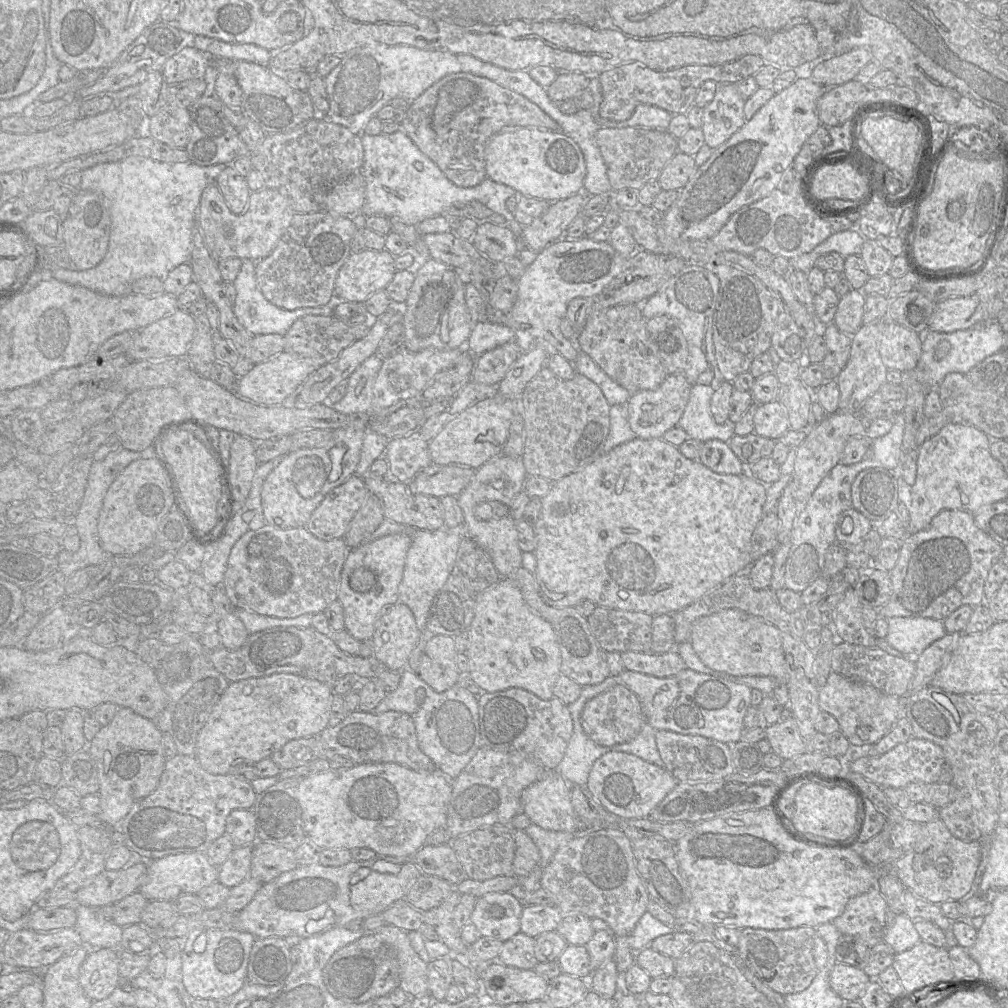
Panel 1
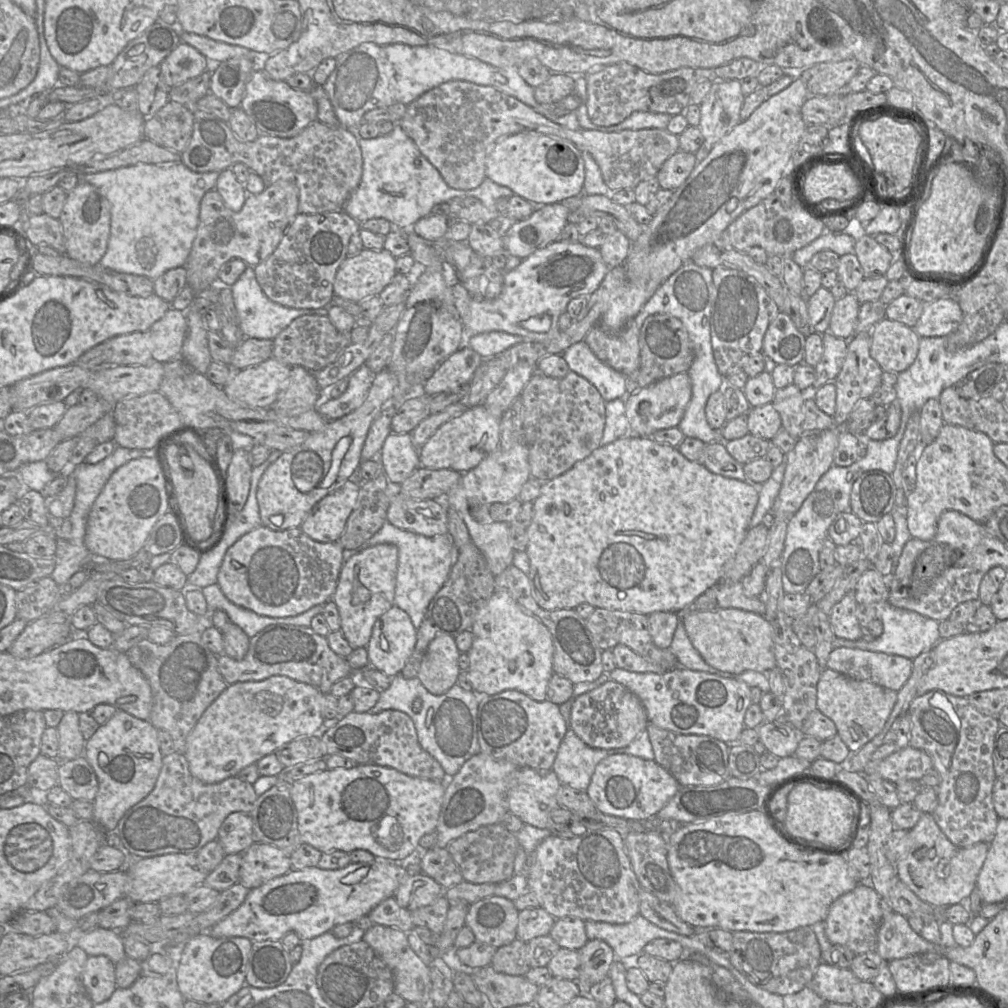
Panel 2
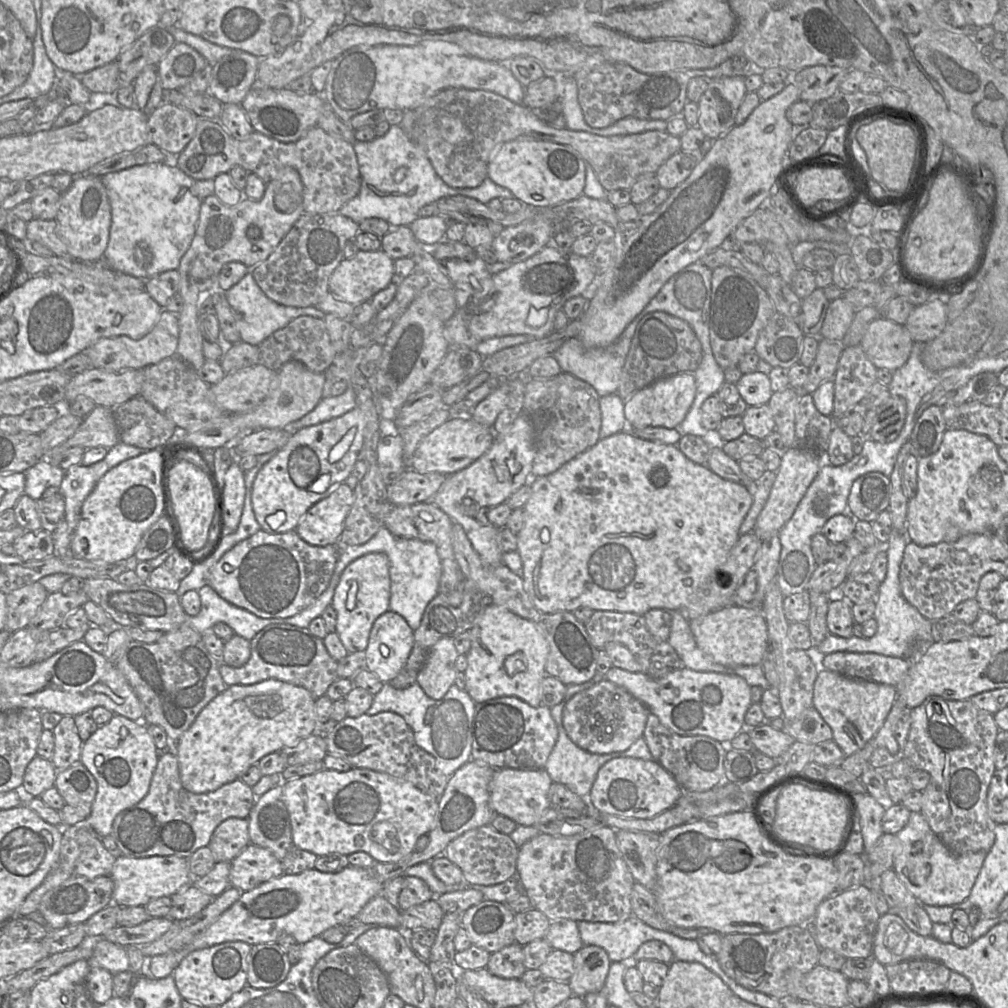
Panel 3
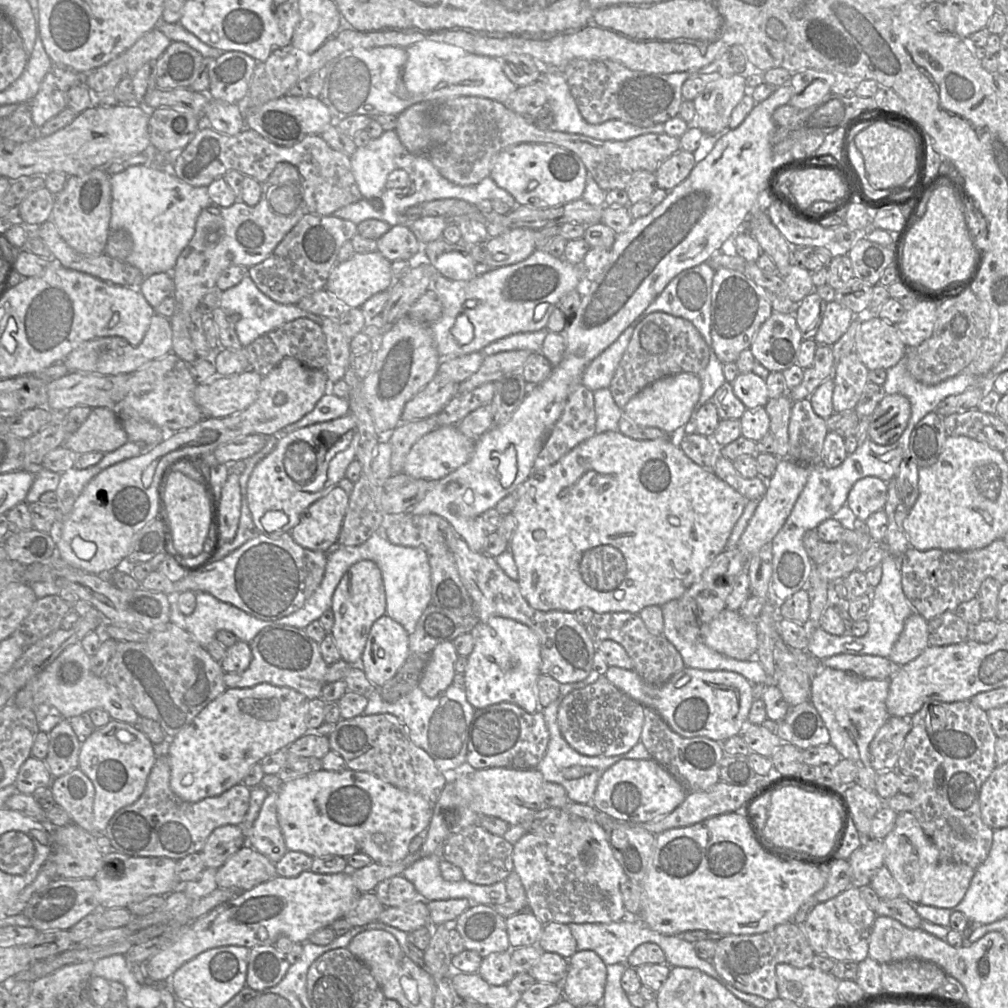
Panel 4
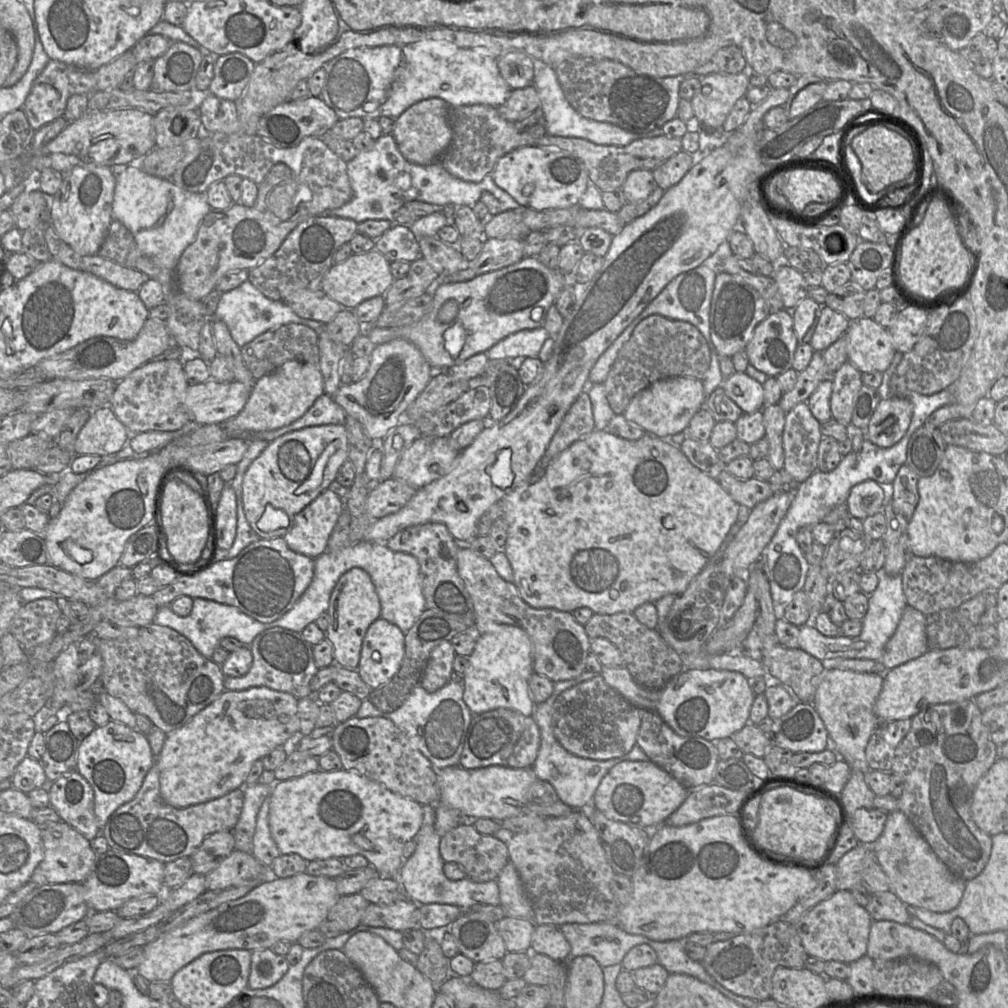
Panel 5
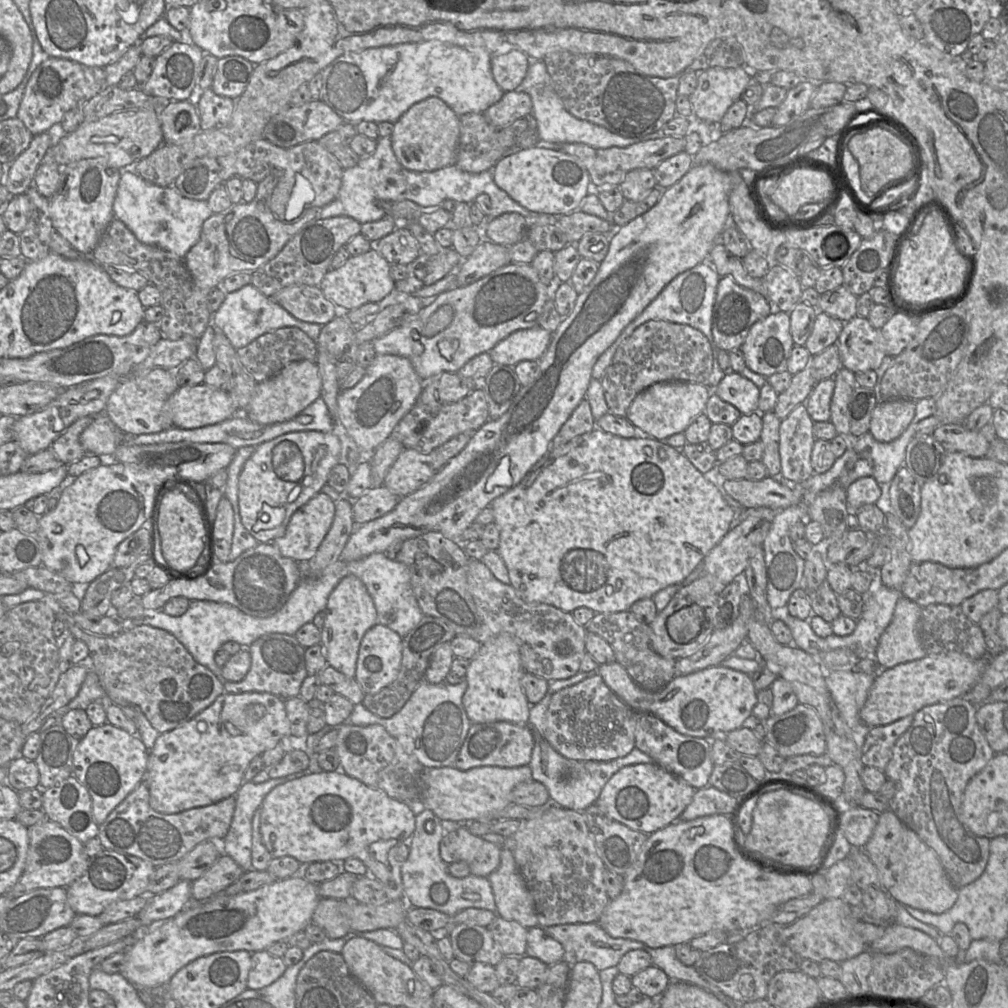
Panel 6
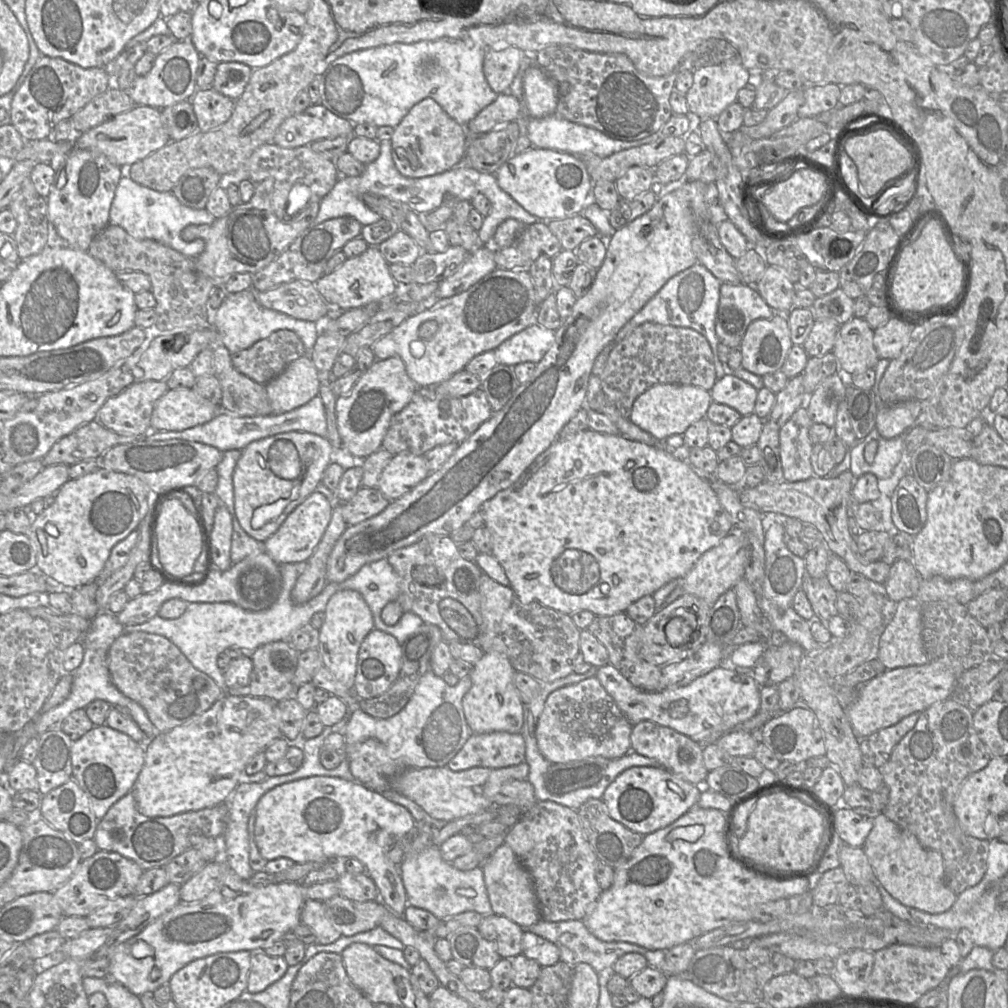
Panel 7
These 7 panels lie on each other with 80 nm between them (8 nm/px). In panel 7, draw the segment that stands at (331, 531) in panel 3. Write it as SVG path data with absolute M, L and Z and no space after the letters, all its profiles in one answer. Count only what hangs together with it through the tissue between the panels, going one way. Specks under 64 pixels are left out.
M314 491L288 515L278 530L262 544L262 550L278 565L305 564L321 541L331 521L332 511L332 503L322 493Z

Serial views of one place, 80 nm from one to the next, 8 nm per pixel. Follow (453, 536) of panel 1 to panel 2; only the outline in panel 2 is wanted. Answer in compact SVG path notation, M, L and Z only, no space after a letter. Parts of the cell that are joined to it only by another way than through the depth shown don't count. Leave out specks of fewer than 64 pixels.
M388 521L356 551L378 544L393 544L398 548L394 605L404 610L409 615L414 627L418 629L431 600L444 585L451 572L458 556L458 548L455 547L448 533L426 537L400 529Z

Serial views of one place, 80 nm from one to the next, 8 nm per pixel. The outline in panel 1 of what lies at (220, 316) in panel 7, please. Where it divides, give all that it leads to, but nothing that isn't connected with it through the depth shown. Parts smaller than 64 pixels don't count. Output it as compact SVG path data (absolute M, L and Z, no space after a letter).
M241 259L242 267L233 284L236 289L236 301L233 306L234 313L238 321L252 336L263 334L280 334L285 335L290 327L298 319L307 315L332 316L337 305L343 303L343 298L333 295L331 300L323 306L305 307L295 310L280 308L269 302L261 292L256 278L256 261L250 259Z

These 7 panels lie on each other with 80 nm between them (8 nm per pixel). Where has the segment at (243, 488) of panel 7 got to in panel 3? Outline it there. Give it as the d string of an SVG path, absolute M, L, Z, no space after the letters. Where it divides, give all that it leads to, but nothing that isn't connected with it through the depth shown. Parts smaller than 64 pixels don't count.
M355 407L340 417L293 432L252 484L252 508L261 529L272 534L295 530L310 507L344 483L359 457L365 427L365 415Z

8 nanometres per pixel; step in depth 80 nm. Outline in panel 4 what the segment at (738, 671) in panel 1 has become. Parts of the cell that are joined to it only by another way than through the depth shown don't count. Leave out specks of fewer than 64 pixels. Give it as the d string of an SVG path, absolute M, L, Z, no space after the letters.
M725 608L715 619L702 626L700 639L727 657L749 660L757 653L757 624L742 617L738 611Z

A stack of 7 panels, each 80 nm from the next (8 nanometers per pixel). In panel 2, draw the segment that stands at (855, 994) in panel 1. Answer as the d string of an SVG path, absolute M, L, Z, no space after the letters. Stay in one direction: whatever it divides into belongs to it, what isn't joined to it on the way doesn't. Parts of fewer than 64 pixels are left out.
M820 962L806 985L826 1002L853 1004L853 986L861 981L850 968L840 968Z

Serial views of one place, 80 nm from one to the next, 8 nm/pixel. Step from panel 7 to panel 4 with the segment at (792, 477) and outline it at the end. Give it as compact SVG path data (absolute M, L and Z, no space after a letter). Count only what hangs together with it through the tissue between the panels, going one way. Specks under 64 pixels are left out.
M809 399L793 402L788 426L790 460L807 467L820 465L827 434L826 420L814 412Z

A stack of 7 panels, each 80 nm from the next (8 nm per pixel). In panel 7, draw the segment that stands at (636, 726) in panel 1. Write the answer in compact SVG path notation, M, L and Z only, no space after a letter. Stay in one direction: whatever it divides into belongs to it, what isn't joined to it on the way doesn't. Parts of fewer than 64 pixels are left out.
M593 676L550 693L539 716L535 737L540 753L551 764L576 762L589 757L614 760L631 751L632 728L614 699Z

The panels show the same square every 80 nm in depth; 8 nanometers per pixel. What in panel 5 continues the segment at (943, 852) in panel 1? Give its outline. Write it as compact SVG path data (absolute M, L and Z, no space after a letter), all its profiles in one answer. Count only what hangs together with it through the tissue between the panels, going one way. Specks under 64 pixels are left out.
M895 810L887 814L883 832L871 849L888 878L890 891L904 904L941 913L959 905L967 881L952 873L936 856L903 812Z

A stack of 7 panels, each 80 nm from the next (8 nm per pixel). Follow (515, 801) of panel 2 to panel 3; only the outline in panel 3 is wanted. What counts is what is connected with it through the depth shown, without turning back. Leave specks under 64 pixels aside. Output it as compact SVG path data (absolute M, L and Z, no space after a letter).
M544 768L498 769L489 783L490 807L495 814L510 818L517 825L533 826L551 807L548 794L552 783Z

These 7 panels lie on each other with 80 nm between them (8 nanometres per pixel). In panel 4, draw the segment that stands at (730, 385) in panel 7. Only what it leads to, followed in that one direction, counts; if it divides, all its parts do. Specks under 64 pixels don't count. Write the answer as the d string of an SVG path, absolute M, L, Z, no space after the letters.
M753 372L738 374L731 385L735 396L748 410L764 408L769 401L766 381Z

